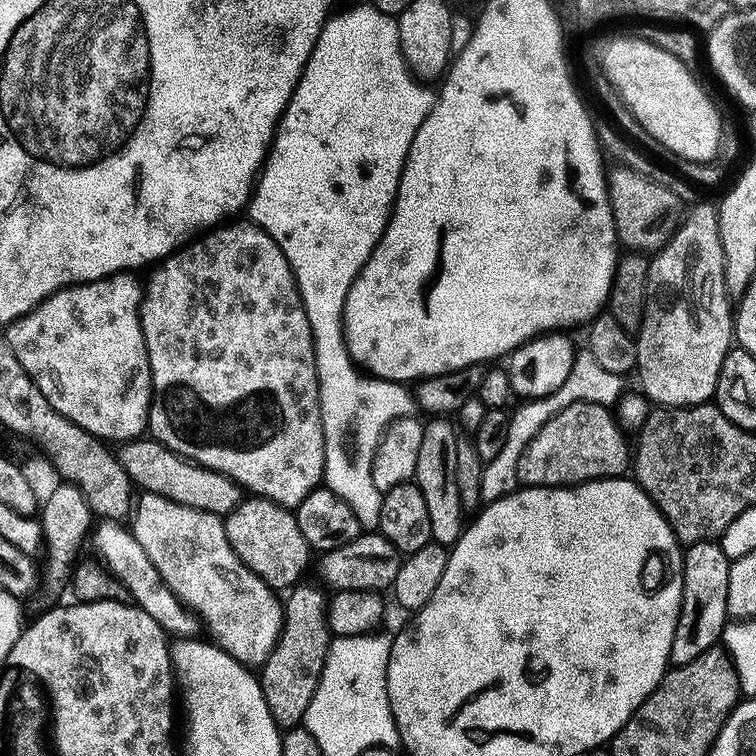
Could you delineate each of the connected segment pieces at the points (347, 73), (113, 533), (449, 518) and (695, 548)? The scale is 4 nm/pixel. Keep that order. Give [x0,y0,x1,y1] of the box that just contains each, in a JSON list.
[[250,3,437,530],[94,522,201,638],[414,418,466,549],[672,540,732,660]]

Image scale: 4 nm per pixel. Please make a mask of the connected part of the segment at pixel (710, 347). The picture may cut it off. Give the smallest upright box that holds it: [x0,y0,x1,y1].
[636,202,734,408]

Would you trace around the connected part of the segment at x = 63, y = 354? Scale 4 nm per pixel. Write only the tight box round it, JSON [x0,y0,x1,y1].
[6,274,152,442]

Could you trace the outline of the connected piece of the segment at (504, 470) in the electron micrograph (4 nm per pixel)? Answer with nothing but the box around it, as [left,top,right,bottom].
[483,350,626,502]

